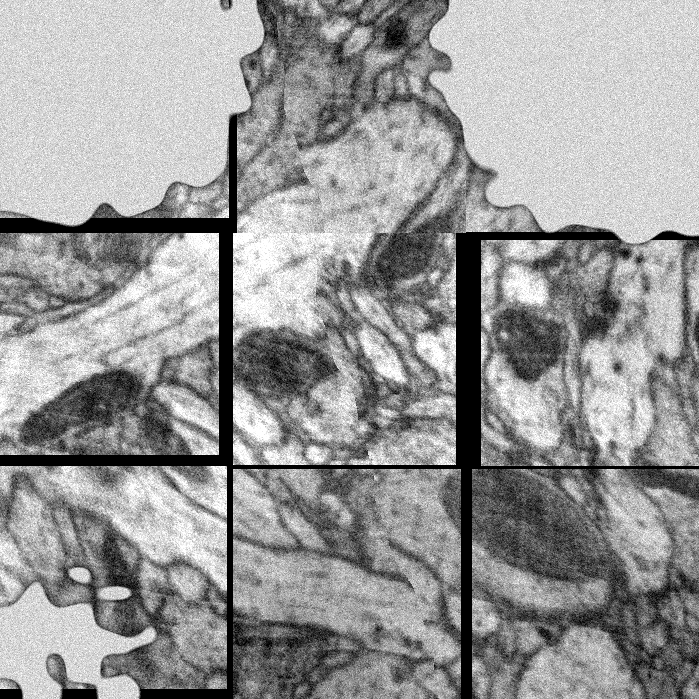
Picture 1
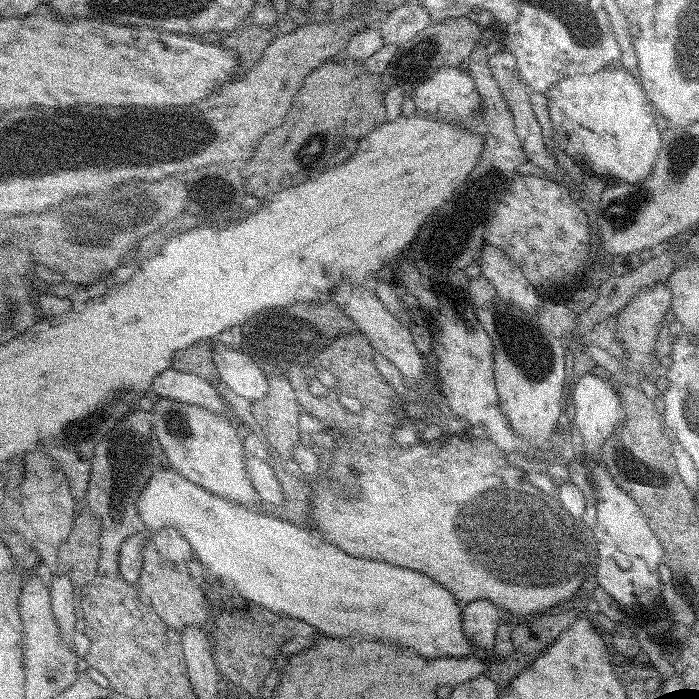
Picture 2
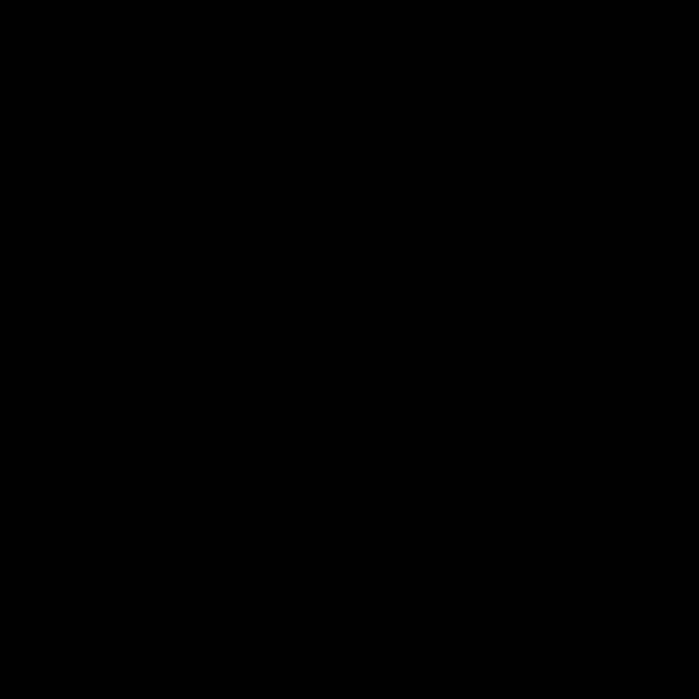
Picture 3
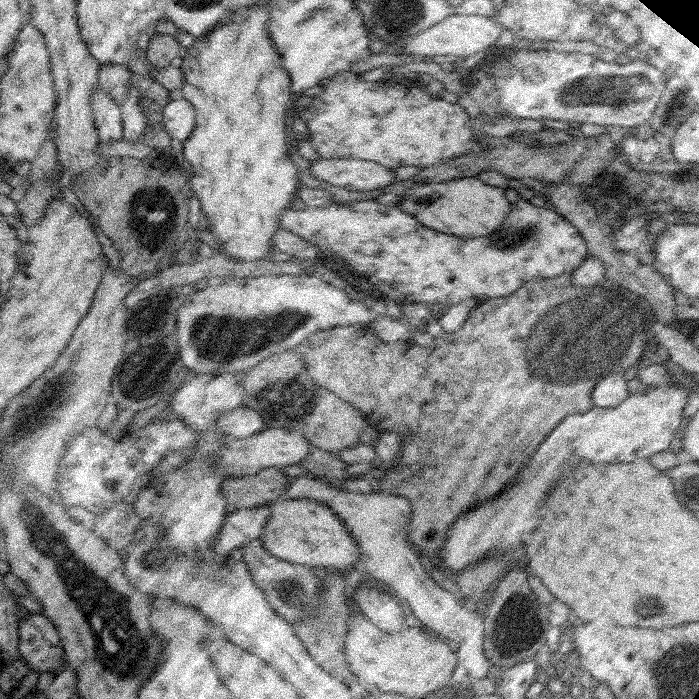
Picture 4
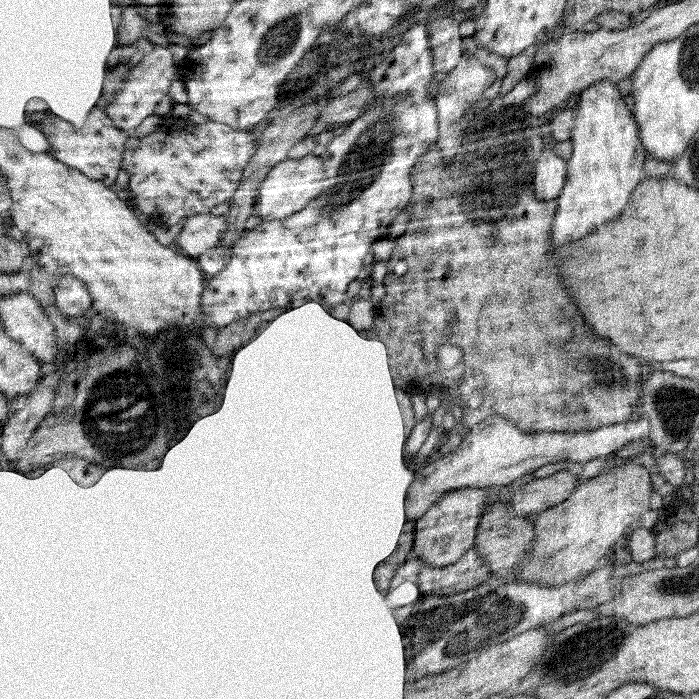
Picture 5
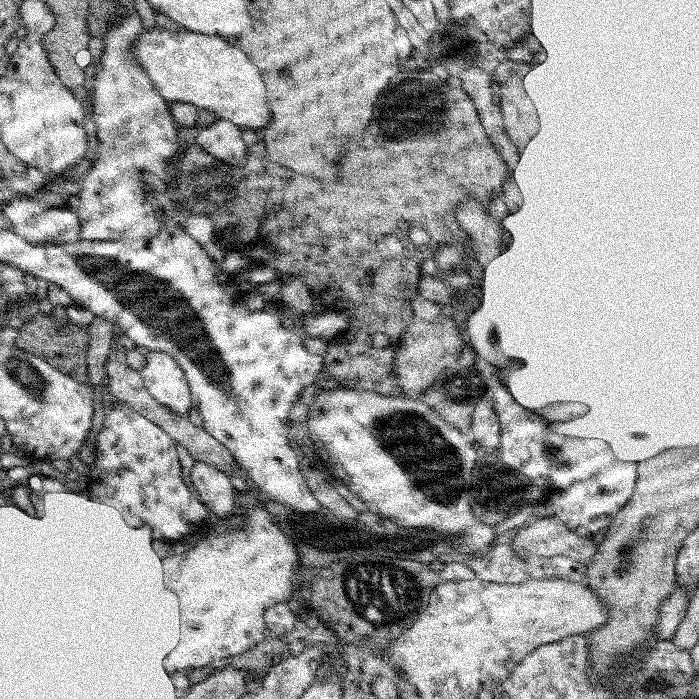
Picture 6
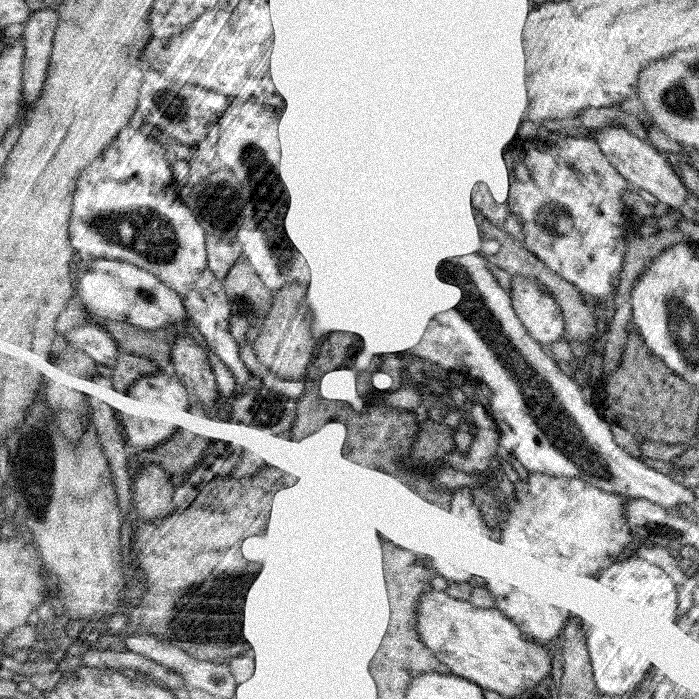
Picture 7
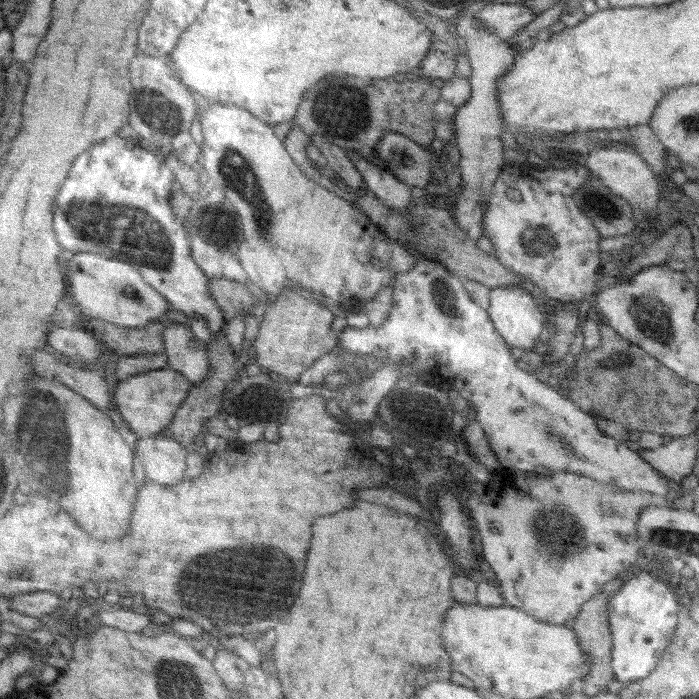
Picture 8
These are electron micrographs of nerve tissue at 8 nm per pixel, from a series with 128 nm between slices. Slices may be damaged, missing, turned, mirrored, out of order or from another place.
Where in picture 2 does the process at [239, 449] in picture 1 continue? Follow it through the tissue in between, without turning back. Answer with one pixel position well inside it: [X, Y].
[175, 385]

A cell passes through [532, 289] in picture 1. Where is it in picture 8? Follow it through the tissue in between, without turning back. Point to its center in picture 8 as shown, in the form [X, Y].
[478, 126]

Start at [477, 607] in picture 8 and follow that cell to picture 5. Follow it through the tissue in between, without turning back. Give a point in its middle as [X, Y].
[607, 149]

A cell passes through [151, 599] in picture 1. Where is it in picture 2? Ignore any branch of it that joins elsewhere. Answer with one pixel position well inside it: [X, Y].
[131, 560]

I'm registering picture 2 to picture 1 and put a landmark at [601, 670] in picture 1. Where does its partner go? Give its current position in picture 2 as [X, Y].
[590, 676]

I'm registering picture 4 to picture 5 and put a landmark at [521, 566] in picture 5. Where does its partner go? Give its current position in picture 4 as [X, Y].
[308, 623]

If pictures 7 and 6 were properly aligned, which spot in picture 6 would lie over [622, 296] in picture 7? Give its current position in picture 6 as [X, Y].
[101, 413]

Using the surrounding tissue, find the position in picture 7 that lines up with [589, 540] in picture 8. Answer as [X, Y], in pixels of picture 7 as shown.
[589, 533]

